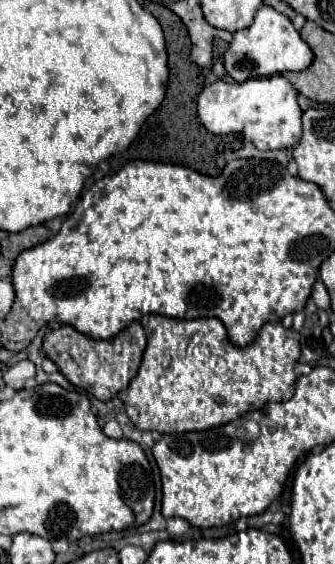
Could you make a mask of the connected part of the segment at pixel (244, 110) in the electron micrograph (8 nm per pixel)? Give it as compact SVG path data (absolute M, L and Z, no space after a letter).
M280 74L270 78L250 78L246 82L228 84L216 80L198 96L200 122L212 134L242 134L256 144L258 150L288 150L300 142L302 112L298 108L298 92Z

